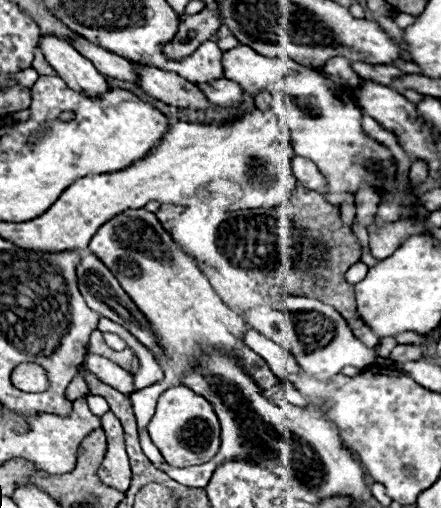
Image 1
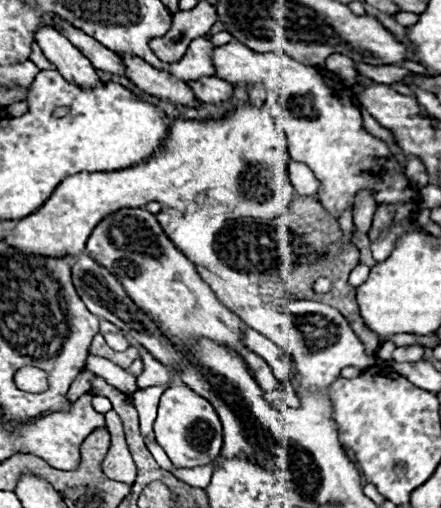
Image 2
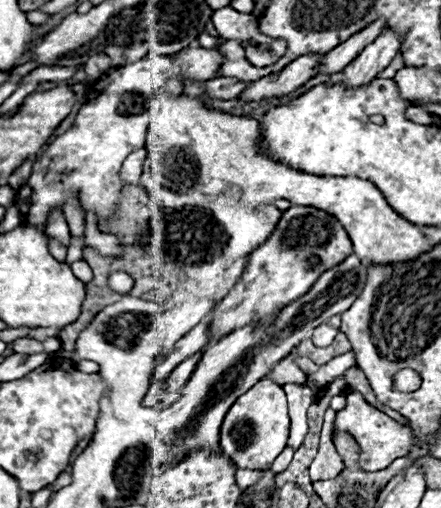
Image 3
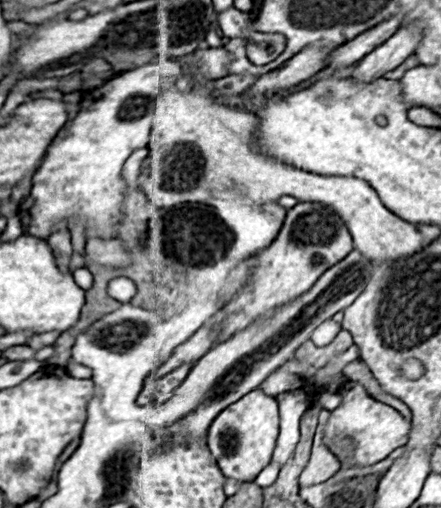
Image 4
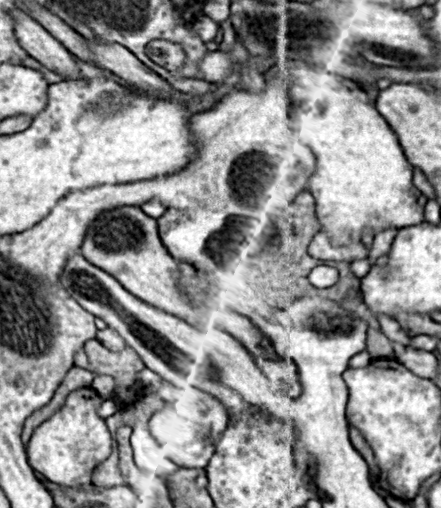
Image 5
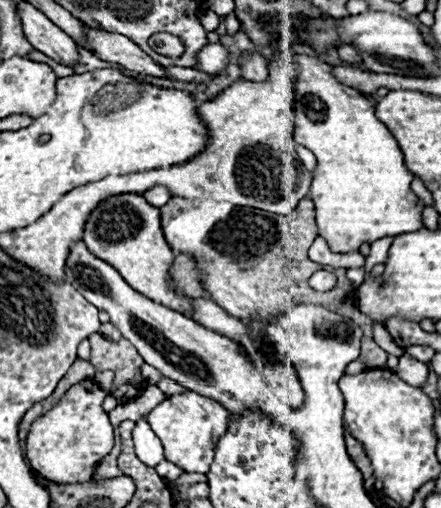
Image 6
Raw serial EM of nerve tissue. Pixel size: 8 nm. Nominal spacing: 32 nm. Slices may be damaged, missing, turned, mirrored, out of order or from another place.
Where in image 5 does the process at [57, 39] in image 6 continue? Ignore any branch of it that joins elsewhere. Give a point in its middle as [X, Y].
[37, 42]

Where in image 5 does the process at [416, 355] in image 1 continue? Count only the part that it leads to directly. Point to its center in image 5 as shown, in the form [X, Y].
[430, 344]

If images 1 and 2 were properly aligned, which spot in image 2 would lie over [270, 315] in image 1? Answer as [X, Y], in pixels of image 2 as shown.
[272, 317]

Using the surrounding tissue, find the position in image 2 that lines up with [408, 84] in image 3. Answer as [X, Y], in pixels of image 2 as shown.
[26, 76]

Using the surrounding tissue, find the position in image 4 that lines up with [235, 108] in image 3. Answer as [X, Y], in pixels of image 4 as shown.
[238, 106]

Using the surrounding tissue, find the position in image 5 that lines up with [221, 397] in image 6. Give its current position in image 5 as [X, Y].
[222, 391]

